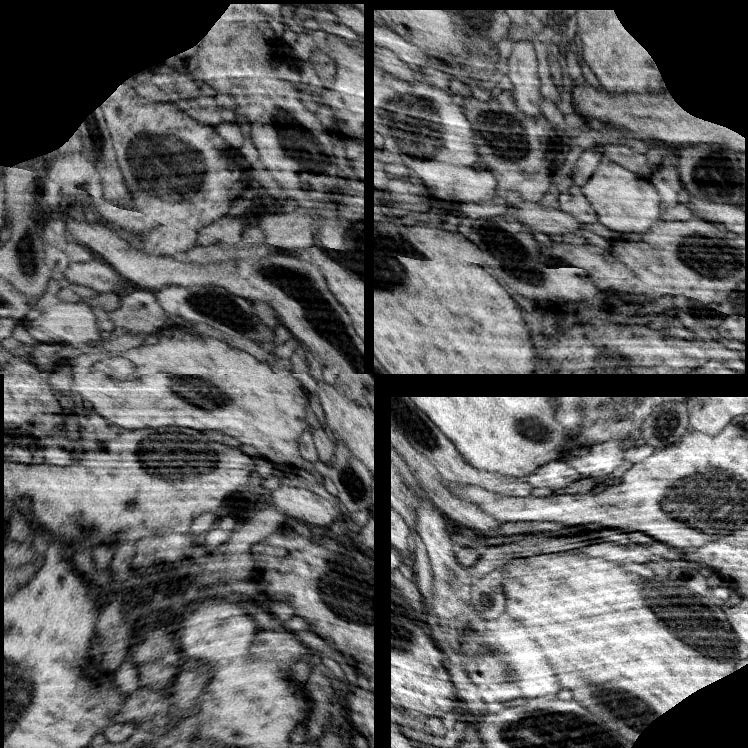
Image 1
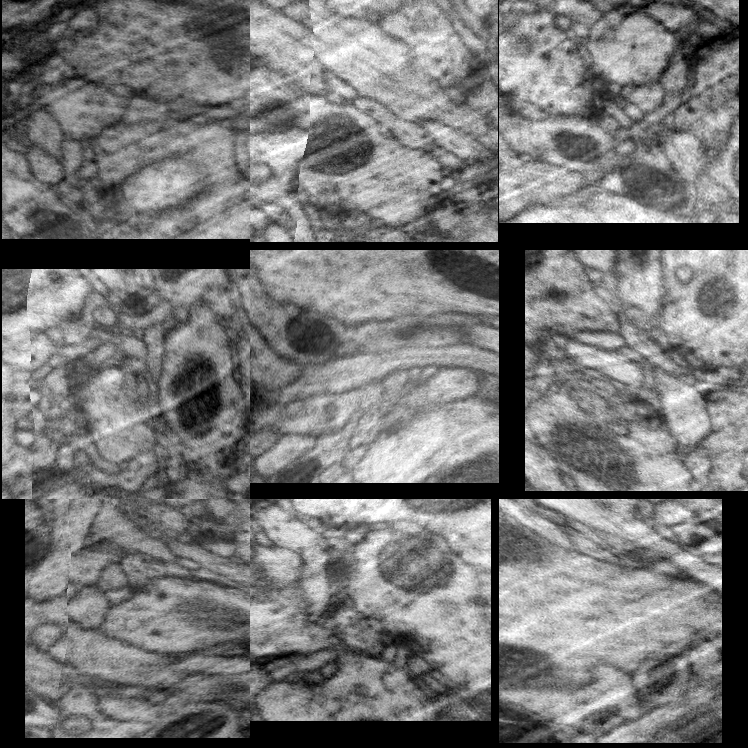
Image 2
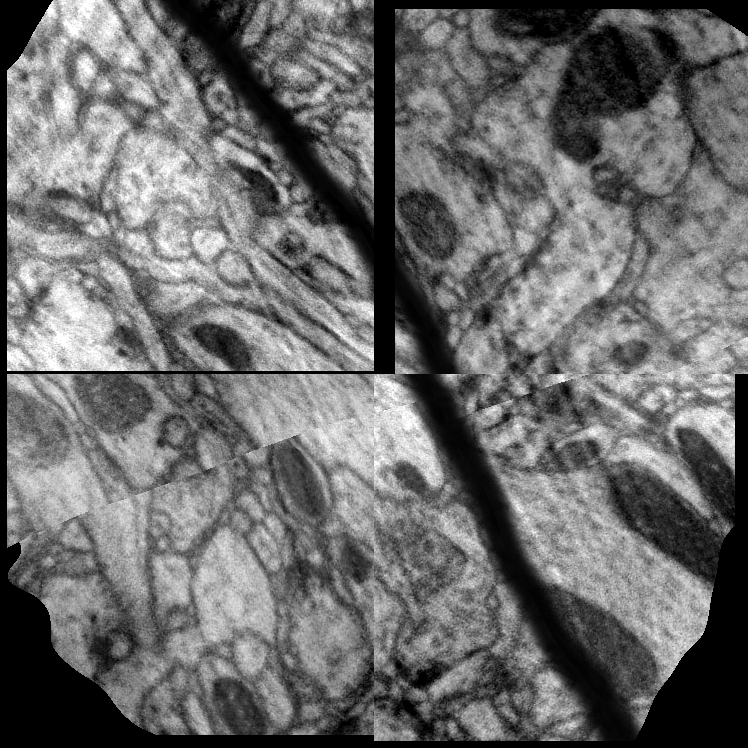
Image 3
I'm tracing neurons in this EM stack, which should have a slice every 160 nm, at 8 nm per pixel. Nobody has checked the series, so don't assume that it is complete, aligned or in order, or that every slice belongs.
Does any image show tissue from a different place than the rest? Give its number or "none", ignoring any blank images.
none

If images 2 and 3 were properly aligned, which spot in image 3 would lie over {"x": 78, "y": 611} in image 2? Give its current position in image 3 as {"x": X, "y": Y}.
{"x": 214, "y": 230}

